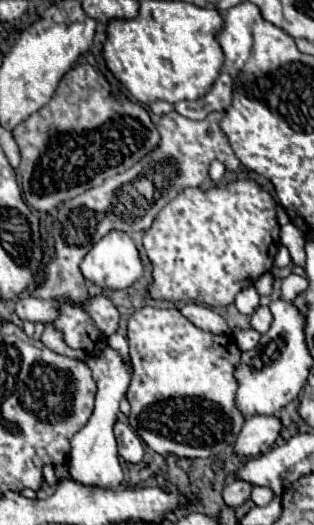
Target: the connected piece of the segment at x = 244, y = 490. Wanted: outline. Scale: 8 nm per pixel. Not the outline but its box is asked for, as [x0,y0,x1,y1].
[221,479,253,507]

